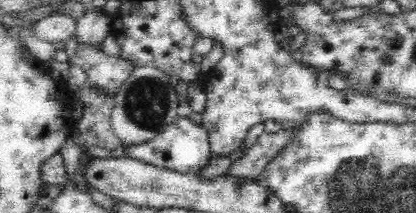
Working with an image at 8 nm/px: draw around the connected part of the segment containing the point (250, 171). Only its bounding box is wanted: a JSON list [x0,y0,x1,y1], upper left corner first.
[225,128,291,180]

